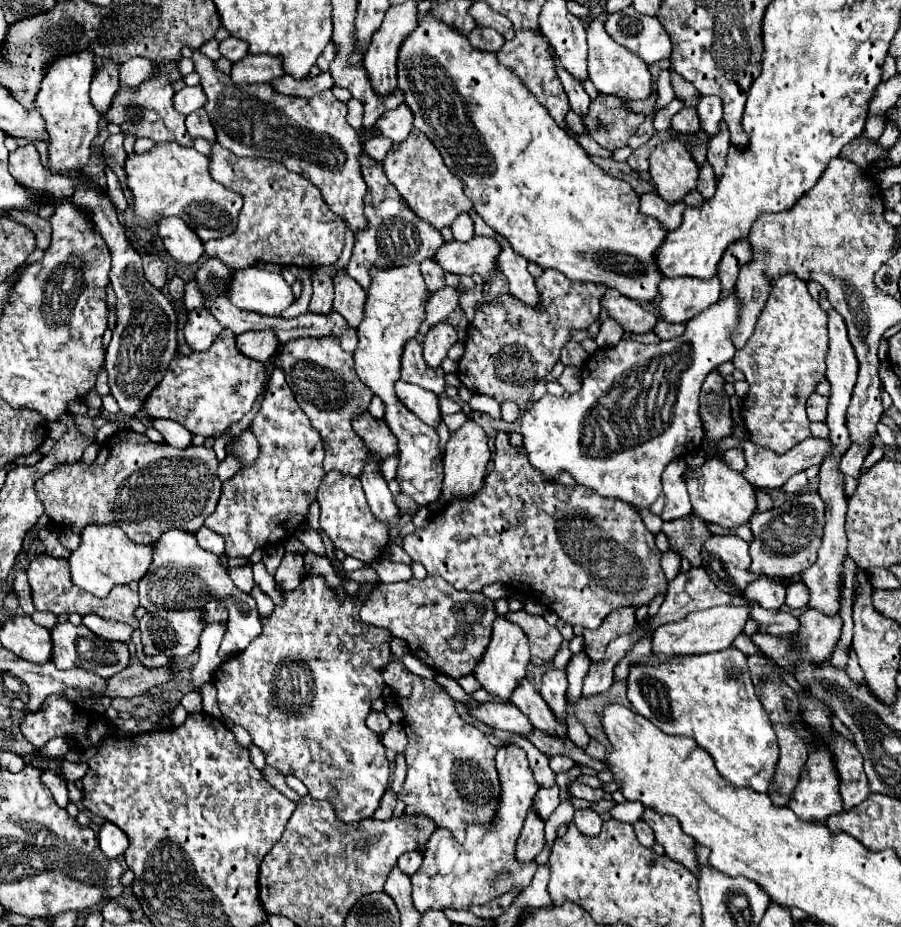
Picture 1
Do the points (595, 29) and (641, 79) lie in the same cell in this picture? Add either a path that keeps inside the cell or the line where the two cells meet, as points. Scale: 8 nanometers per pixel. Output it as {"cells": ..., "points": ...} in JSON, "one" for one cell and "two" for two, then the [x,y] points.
{"cells":"one","points":[[620,75],[631,74]]}

